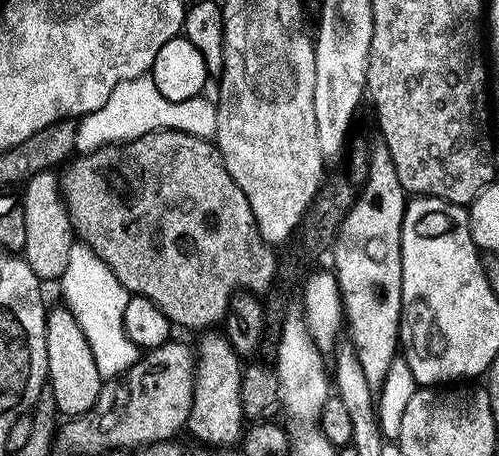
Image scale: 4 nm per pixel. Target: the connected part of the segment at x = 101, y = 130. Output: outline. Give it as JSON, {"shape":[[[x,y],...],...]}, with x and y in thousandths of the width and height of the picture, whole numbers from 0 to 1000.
{"shape":[[[301,167],[267,171],[240,184],[192,246],[162,252],[152,289],[152,331],[178,333],[214,320],[263,311],[309,285],[367,285],[403,303],[427,305],[433,281],[435,230],[413,211],[389,213],[367,224],[347,224],[323,208]]]}

